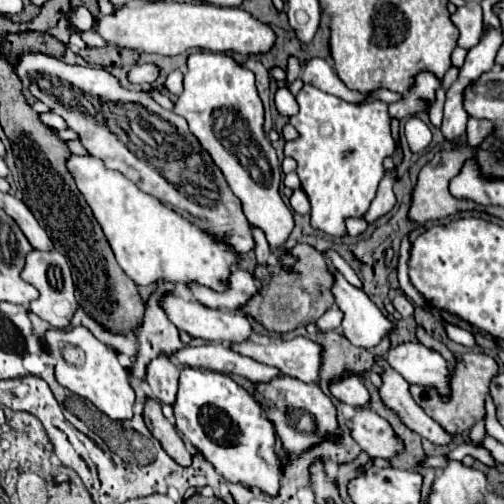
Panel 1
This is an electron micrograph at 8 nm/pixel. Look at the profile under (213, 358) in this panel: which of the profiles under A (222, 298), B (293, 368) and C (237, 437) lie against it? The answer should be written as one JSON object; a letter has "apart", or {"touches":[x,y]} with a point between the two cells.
{"A":"apart","B":{"touches":[255,359]},"C":{"touches":[206,369]}}

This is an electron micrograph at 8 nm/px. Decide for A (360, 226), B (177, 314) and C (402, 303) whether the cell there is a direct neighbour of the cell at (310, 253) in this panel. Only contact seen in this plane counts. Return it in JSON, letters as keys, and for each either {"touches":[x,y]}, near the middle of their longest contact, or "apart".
{"A":"apart","B":{"touches":[248,316]},"C":"apart"}

